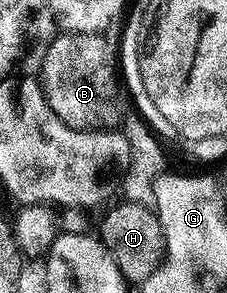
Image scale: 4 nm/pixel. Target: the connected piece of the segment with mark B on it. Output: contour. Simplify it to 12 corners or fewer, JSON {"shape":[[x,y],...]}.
{"shape":[[56,34],[37,77],[70,130],[123,114],[117,50],[103,34]]}

